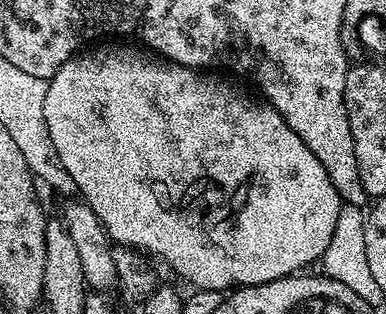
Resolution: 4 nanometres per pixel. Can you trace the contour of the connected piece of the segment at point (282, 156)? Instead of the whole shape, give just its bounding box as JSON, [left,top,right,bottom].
[44,47,342,290]

